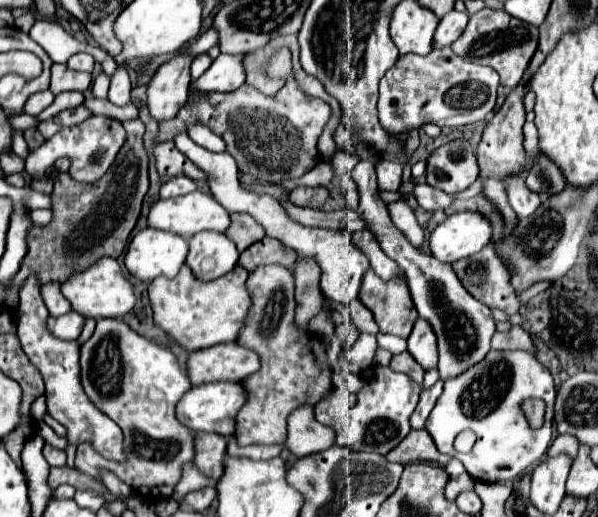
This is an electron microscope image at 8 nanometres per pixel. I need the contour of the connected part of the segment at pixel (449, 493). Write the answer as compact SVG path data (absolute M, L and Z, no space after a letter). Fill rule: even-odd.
M462 473L458 477L450 477L448 483L446 483L446 489L444 489L444 497L450 501L454 501L454 497L460 493L460 491L466 491L466 489L472 489L474 487L474 479L468 475L468 473Z

